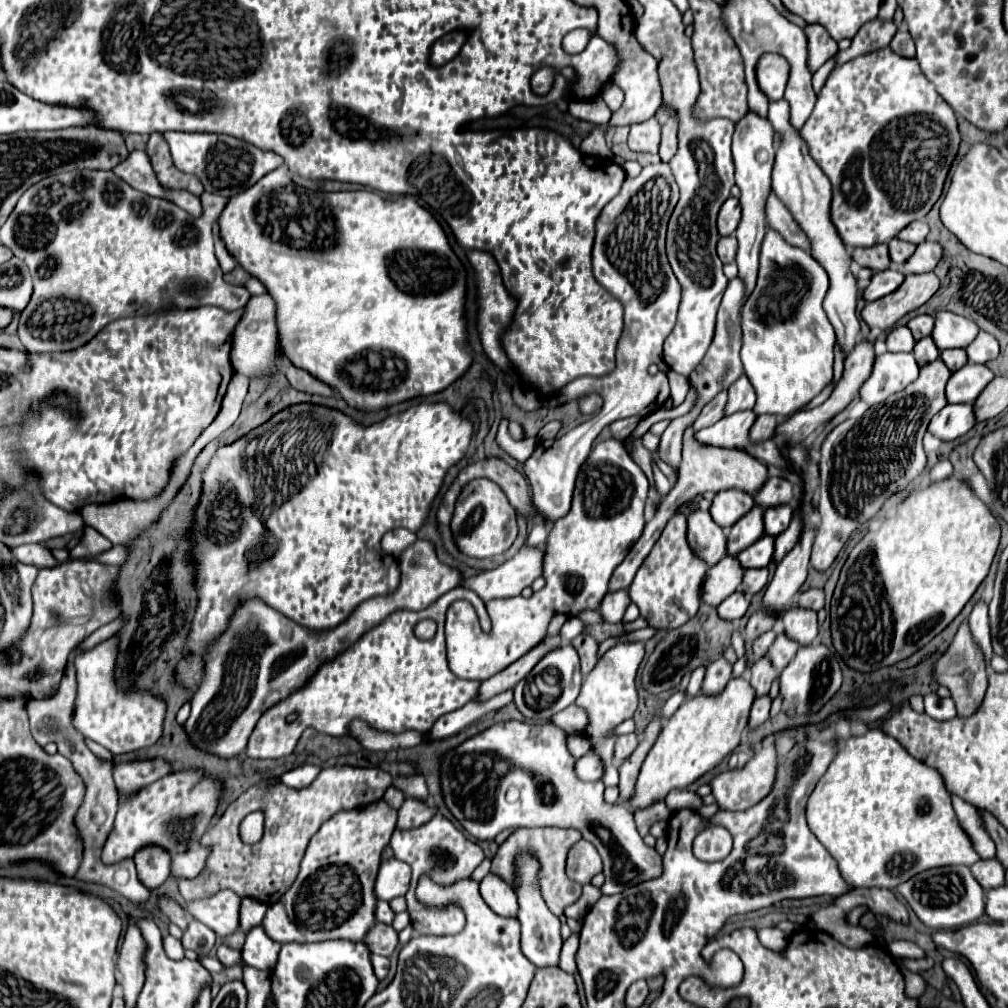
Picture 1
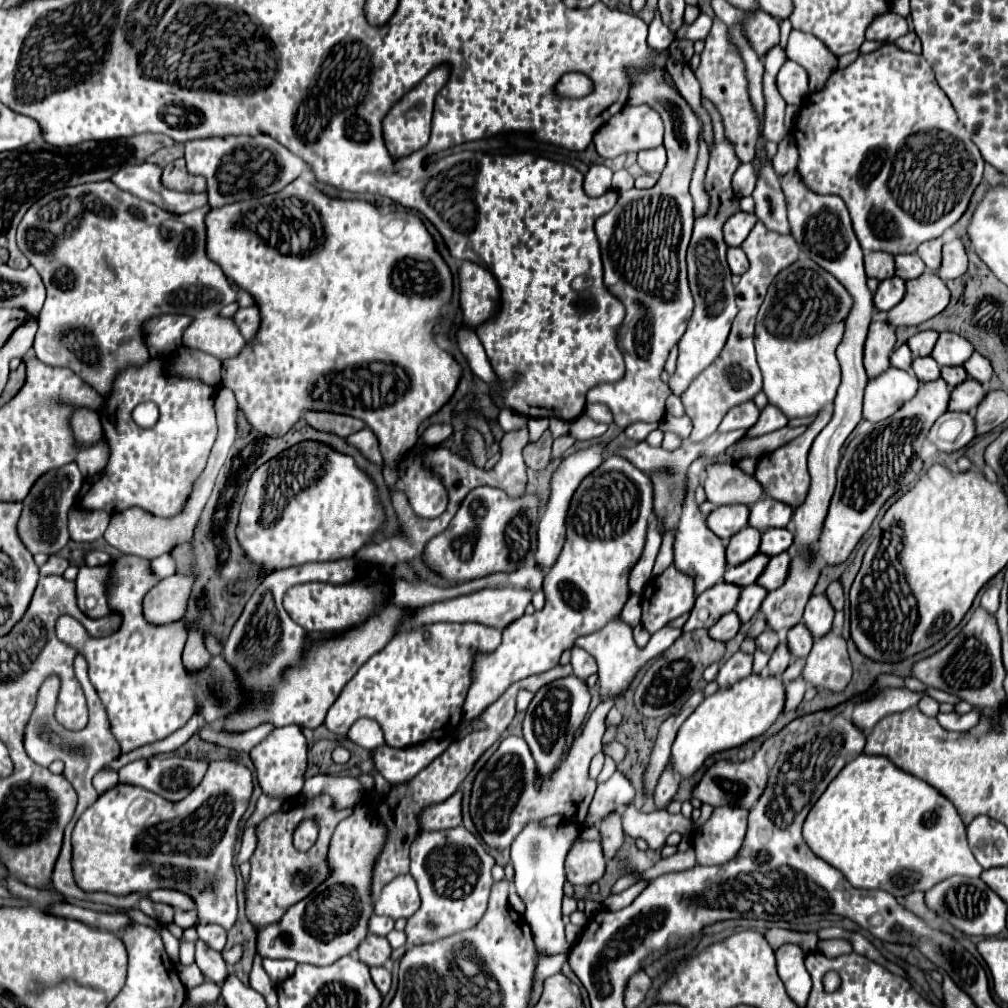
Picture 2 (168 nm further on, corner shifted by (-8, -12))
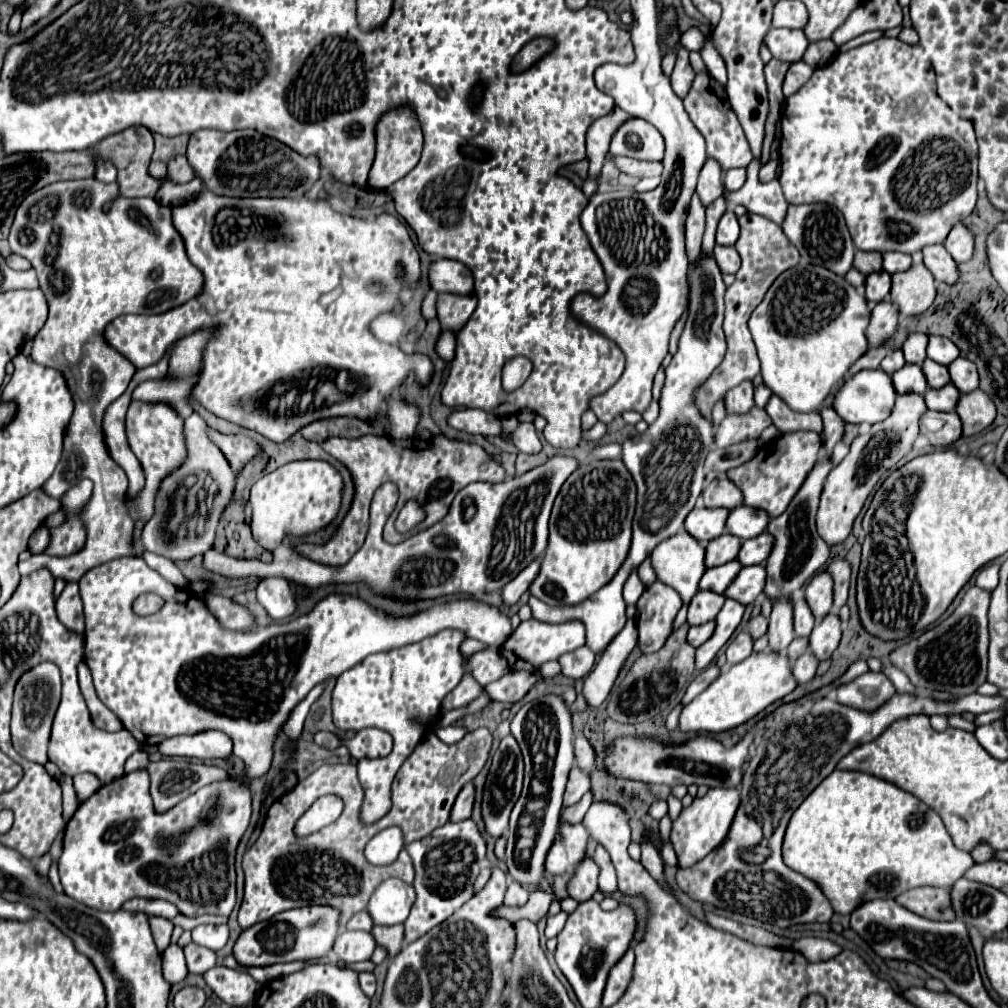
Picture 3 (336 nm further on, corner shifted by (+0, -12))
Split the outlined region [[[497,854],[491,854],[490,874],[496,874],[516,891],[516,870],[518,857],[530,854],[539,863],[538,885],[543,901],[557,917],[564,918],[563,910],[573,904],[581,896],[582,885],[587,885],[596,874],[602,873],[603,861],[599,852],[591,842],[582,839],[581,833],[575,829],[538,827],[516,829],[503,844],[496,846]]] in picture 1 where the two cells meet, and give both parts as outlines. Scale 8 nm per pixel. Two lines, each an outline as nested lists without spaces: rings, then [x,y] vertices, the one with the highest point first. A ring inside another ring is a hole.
[[[538,827],[538,828],[519,828],[516,829],[503,844],[496,846],[497,854],[491,854],[492,862],[490,874],[496,874],[506,882],[511,889],[516,891],[517,875],[516,870],[518,857],[524,854],[530,854],[532,858],[539,863],[538,885],[543,901],[549,910],[557,917],[564,918],[563,910],[573,904],[581,896],[582,885],[569,879],[566,876],[566,858],[571,846],[582,839],[581,833],[575,829],[556,828],[556,827]]]
[[[579,839],[571,846],[566,858],[566,876],[579,885],[587,885],[596,874],[602,873],[603,861],[591,842]]]

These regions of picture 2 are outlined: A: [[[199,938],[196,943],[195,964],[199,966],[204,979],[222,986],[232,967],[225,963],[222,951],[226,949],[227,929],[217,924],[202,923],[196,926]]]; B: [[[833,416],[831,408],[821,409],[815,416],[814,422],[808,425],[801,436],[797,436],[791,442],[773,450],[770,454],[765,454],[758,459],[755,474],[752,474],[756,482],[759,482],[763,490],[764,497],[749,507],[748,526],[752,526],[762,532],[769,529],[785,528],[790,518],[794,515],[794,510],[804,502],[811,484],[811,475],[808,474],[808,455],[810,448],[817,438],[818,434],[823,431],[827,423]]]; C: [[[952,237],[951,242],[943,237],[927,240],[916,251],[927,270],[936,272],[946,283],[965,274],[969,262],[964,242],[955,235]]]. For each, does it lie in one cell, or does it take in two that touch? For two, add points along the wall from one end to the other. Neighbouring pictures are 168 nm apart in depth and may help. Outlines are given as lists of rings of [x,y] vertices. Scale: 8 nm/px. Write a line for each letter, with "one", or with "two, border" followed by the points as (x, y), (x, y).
A: two, border (198, 940), (200, 939), (206, 945), (221, 953)
B: two, border (764, 496), (767, 495), (775, 500), (782, 501), (793, 510)
C: two, border (945, 240), (942, 245), (941, 261), (936, 270), (937, 272)

